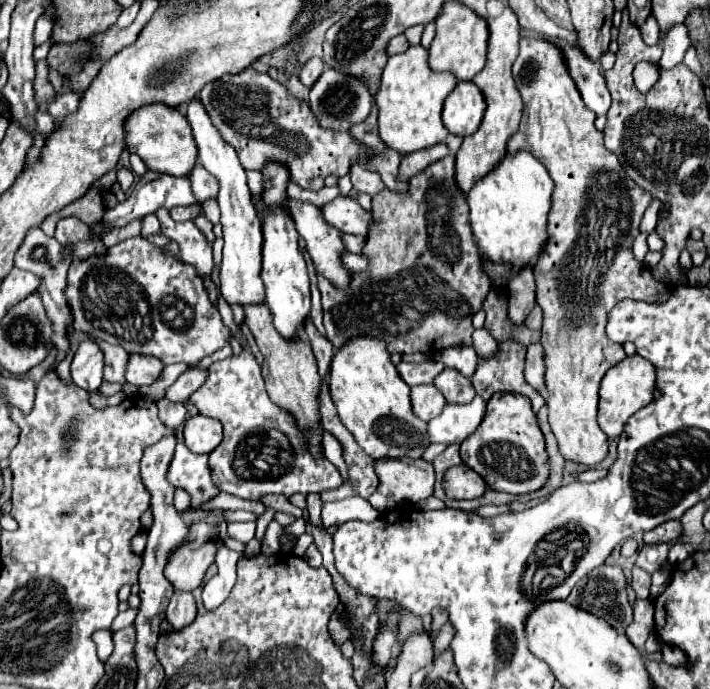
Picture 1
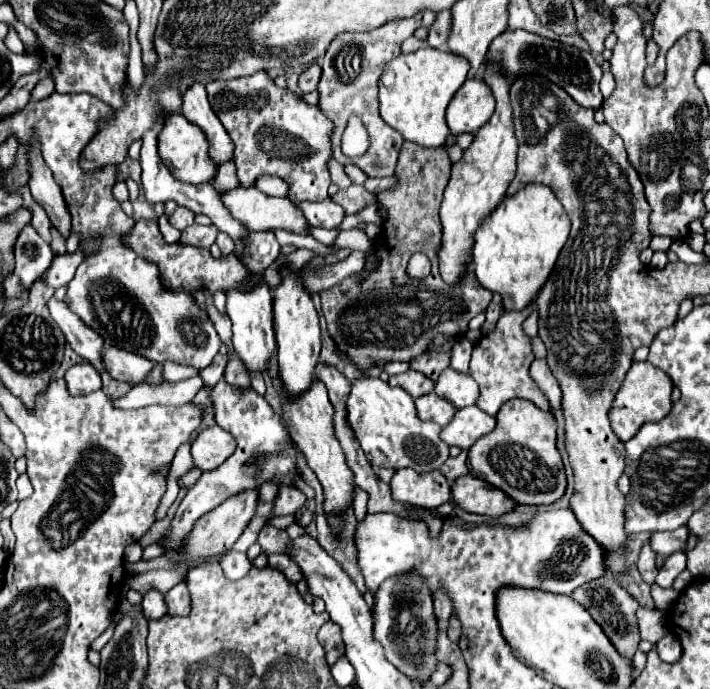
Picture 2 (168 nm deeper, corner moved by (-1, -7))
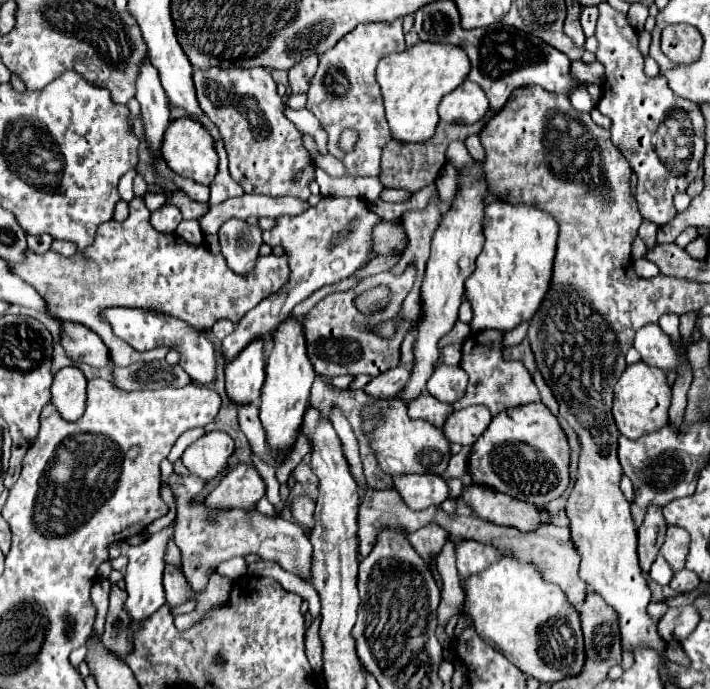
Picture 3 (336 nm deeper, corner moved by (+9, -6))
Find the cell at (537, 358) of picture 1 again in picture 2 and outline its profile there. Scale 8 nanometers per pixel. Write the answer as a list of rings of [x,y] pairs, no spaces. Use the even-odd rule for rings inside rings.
[[[534,360],[532,366],[530,366],[530,376],[532,376],[532,380],[536,382],[536,386],[544,392],[544,396],[546,396],[548,402],[550,402],[550,406],[552,406],[554,410],[558,410],[558,408],[560,408],[562,392],[560,392],[558,382],[554,380],[554,376],[552,376],[552,372],[550,372],[546,360]]]

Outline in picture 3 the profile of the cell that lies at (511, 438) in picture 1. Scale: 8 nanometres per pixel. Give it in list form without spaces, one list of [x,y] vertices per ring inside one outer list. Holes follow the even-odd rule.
[[[534,403],[534,405],[514,407],[492,419],[492,423],[482,433],[482,437],[472,445],[468,471],[470,471],[472,481],[478,485],[506,493],[514,499],[522,499],[536,507],[544,507],[550,501],[558,499],[568,489],[568,485],[570,485],[568,467],[570,467],[570,445],[568,445],[564,429],[560,427],[558,419],[550,411],[546,411],[546,405]]]

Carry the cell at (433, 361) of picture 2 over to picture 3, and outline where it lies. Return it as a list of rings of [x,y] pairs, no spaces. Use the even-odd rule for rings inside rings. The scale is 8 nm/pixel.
[[[458,321],[458,323],[454,325],[454,329],[452,329],[448,335],[444,335],[444,337],[442,337],[440,347],[446,347],[446,345],[450,345],[450,343],[464,343],[464,341],[466,341],[470,335],[472,335],[470,327],[468,327],[466,323]]]

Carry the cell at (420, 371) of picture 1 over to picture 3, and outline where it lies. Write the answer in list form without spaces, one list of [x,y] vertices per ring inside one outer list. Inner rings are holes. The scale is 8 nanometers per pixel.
[[[398,365],[398,367],[390,369],[390,371],[374,377],[374,379],[364,387],[364,391],[366,391],[370,397],[374,397],[374,399],[390,399],[390,397],[396,397],[396,395],[404,389],[408,377],[410,377],[408,367]]]

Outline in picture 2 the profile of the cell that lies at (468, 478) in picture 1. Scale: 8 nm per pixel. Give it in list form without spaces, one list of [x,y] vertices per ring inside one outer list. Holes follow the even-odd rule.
[[[466,474],[452,482],[452,500],[458,508],[474,514],[488,514],[492,518],[514,508],[514,500],[508,498],[496,486]]]

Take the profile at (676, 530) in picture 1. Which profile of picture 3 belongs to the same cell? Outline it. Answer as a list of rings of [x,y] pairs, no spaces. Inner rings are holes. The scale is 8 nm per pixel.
[[[674,525],[668,527],[666,541],[664,541],[660,553],[664,555],[664,559],[670,563],[670,567],[674,571],[684,569],[684,559],[688,555],[688,543],[690,543],[690,535],[686,535],[686,531],[682,531],[680,527],[674,527]]]

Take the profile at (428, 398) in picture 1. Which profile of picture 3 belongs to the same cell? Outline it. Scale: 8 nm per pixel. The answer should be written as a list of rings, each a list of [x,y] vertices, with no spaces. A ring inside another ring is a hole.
[[[422,393],[418,399],[414,399],[408,405],[408,415],[412,419],[424,419],[424,421],[432,423],[434,427],[442,427],[452,411],[454,411],[452,405],[446,405],[438,399],[434,399],[430,393]]]

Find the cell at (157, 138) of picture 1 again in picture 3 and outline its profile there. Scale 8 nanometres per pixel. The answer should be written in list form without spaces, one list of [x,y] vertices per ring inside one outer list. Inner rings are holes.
[[[176,119],[170,123],[170,127],[164,133],[162,157],[166,159],[166,165],[176,175],[194,179],[196,183],[202,183],[202,185],[210,185],[218,171],[218,153],[214,149],[212,135],[200,125],[200,121],[194,121],[194,119]]]

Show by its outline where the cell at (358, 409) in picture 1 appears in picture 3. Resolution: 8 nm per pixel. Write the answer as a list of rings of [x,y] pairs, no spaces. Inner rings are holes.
[[[398,399],[378,401],[364,409],[364,429],[370,433],[370,445],[384,473],[398,477],[406,473],[442,475],[450,461],[450,441],[442,429],[436,429],[428,421],[414,421],[406,413],[406,405]]]

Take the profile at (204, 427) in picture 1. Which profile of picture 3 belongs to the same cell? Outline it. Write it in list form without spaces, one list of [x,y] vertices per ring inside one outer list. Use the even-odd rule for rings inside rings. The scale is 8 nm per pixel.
[[[212,431],[202,435],[184,451],[182,463],[202,481],[210,481],[228,467],[228,459],[232,453],[234,439],[224,431]]]

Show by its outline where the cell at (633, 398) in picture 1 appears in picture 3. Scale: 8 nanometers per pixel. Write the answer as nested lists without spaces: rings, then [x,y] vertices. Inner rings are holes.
[[[646,363],[628,365],[622,377],[614,387],[614,419],[618,431],[628,439],[638,439],[646,433],[654,433],[668,423],[668,407],[672,399],[672,389],[668,385],[666,373],[658,367],[650,367]]]

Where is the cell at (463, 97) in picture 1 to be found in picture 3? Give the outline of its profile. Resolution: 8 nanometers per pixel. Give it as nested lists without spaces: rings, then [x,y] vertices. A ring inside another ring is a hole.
[[[468,79],[452,93],[448,93],[438,107],[440,119],[448,123],[476,123],[486,115],[486,111],[486,93],[478,83],[472,83]]]

